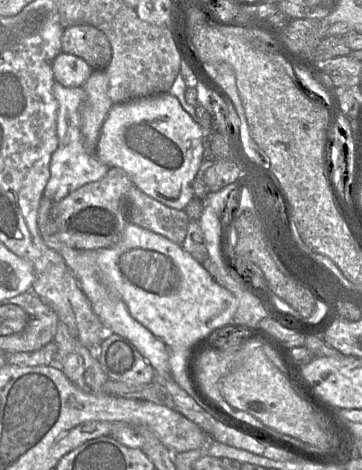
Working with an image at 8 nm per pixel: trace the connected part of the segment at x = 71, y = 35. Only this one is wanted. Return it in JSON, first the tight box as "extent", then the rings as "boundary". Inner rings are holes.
{"extent":[61,24,112,70],"boundary":[[[88,24],[64,29],[61,49],[63,53],[82,58],[93,70],[105,69],[112,58],[112,48],[106,35]]]}

